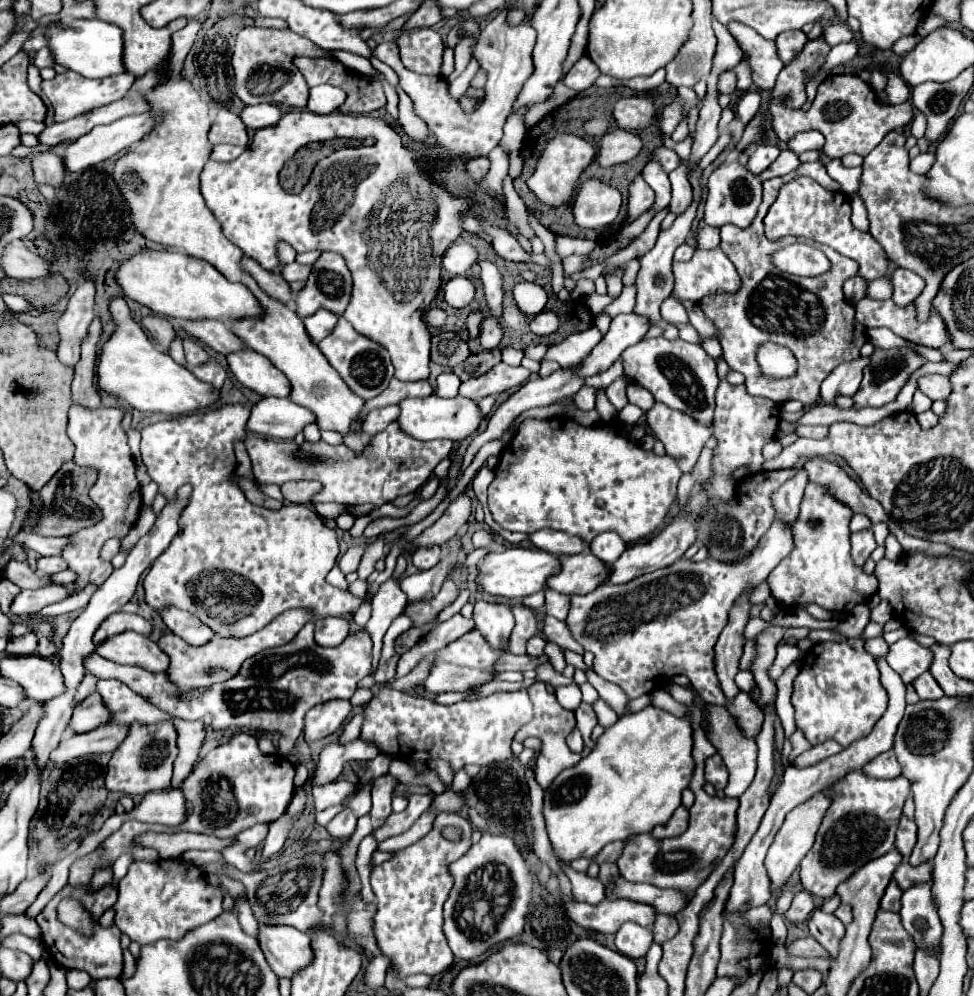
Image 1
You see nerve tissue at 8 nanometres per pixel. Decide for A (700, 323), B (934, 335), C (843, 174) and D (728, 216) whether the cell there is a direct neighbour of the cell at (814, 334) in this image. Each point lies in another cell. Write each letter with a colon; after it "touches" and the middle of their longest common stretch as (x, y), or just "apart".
A: touches (708, 319)
B: touches (856, 320)
C: touches (832, 177)
D: touches (754, 216)

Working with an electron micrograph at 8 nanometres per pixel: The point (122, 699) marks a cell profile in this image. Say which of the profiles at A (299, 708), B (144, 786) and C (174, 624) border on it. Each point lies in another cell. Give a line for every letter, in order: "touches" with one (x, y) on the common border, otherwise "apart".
A: touches (136, 693)
B: touches (147, 723)
C: apart

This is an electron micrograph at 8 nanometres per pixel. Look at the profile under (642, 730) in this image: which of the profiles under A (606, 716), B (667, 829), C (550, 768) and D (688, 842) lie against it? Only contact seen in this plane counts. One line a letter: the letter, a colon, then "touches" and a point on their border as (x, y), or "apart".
A: touches (613, 723)
B: touches (665, 821)
C: touches (560, 773)
D: touches (692, 749)

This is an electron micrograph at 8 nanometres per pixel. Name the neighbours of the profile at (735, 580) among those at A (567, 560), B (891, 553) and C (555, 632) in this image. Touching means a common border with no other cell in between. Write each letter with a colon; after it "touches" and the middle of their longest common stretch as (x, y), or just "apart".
A: touches (590, 592)
B: apart
C: touches (572, 636)

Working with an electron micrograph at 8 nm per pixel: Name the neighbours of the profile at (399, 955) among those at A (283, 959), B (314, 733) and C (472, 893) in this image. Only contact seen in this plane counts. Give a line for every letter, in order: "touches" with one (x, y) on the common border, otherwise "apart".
A: apart
B: apart
C: touches (446, 900)

